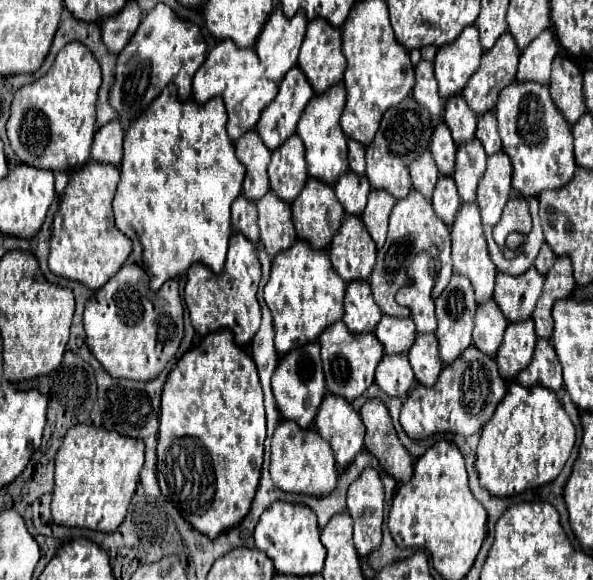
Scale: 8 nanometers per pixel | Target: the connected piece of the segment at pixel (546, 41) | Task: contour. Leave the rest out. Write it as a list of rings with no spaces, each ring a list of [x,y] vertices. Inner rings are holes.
[[[551,29],[543,31],[527,49],[523,49],[515,79],[519,83],[533,81],[547,85],[551,77],[551,63],[557,53],[559,53],[559,45],[553,31]]]

